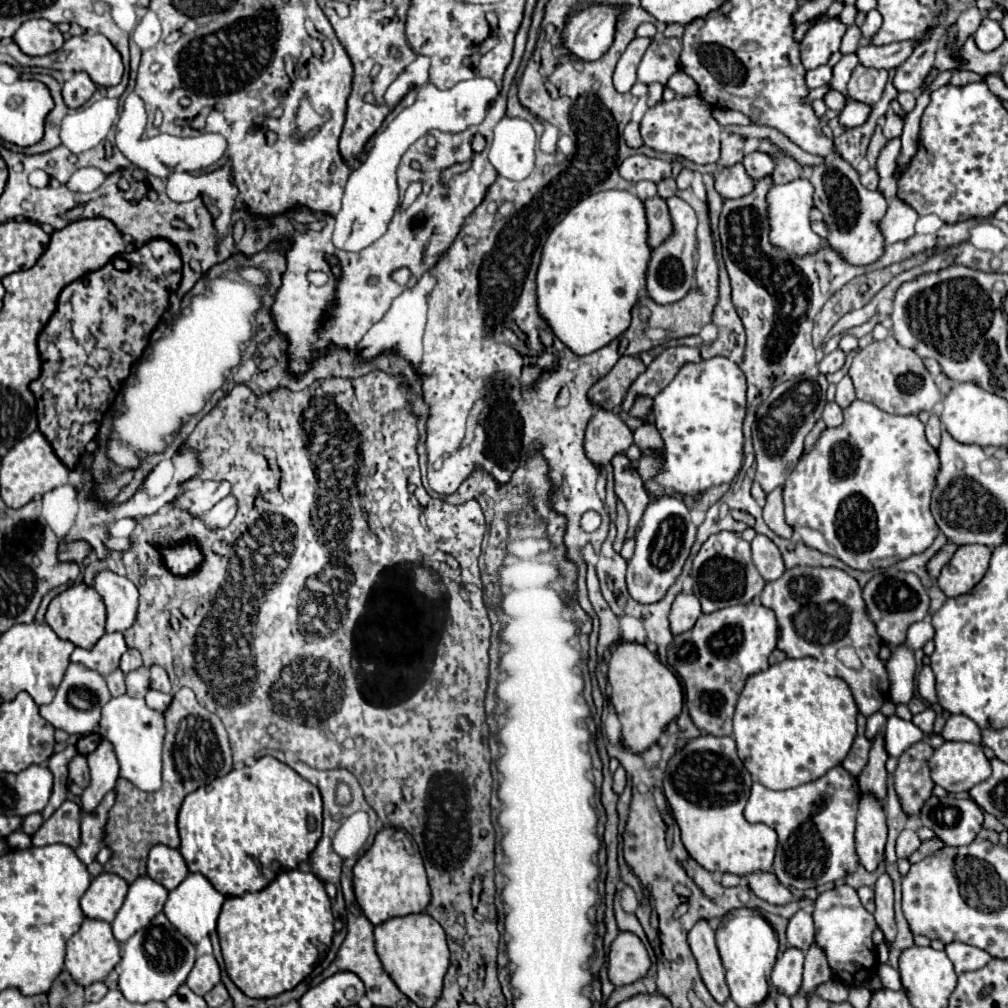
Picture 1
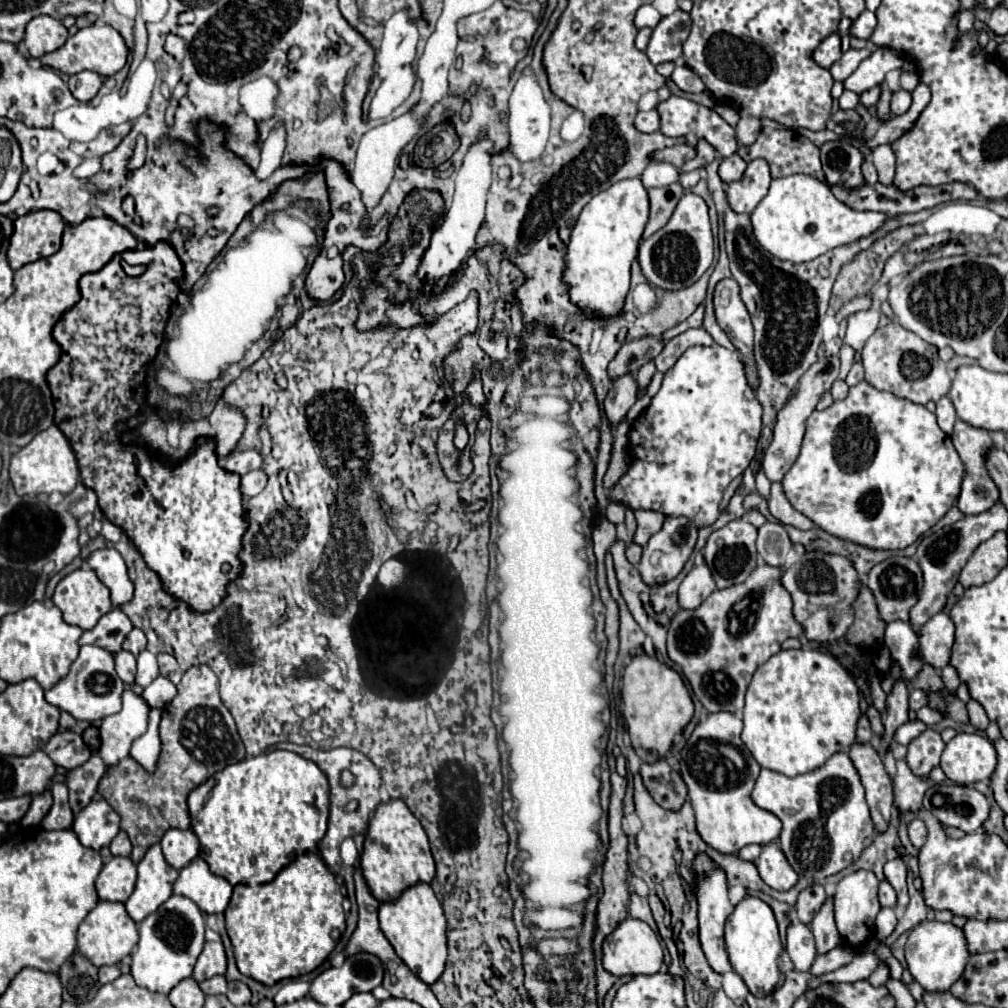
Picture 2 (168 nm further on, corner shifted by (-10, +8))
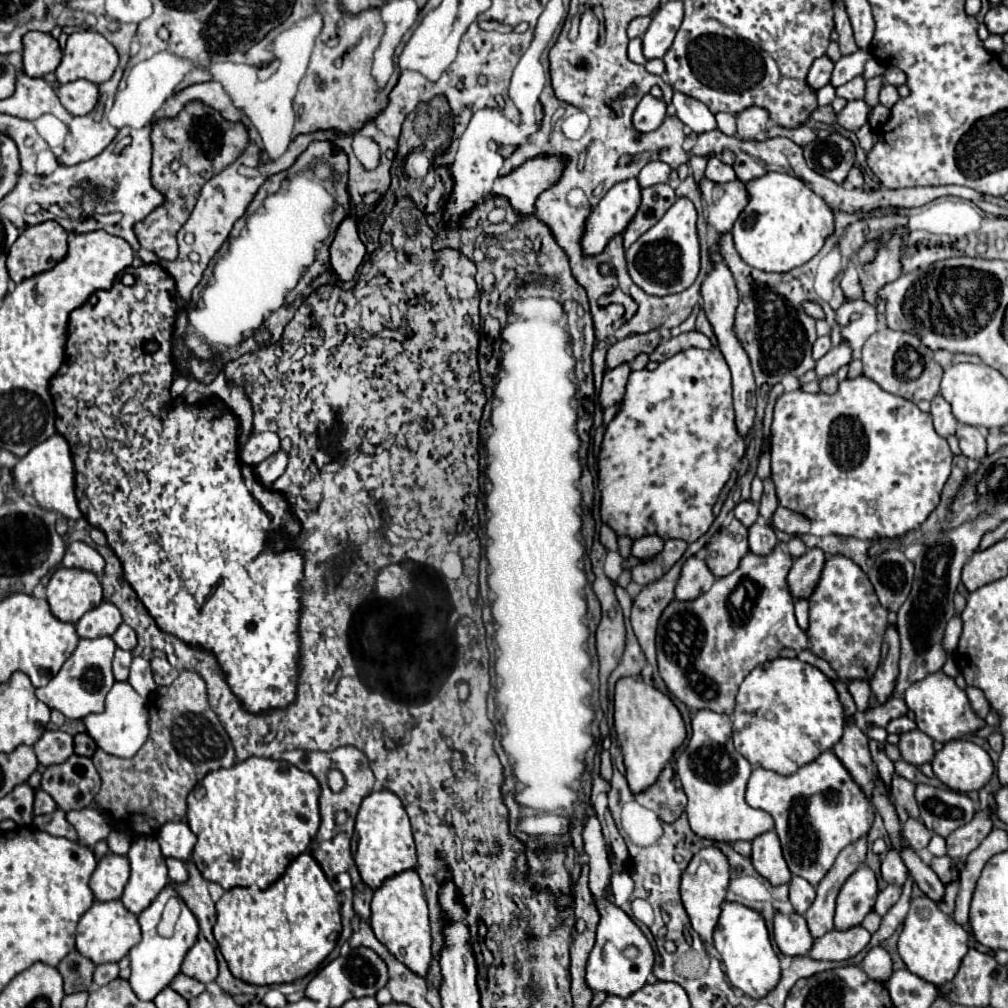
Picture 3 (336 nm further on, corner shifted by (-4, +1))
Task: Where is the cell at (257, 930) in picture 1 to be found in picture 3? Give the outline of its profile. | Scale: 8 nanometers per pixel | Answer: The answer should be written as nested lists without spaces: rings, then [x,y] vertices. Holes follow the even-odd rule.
[[[310,853],[298,855],[290,863],[286,873],[264,891],[252,891],[246,887],[234,887],[226,891],[218,899],[216,911],[218,921],[214,925],[214,937],[232,975],[254,985],[294,983],[314,973],[320,967],[320,963],[328,957],[328,953],[334,949],[334,943],[328,939],[328,935],[332,931],[342,929],[338,895]]]

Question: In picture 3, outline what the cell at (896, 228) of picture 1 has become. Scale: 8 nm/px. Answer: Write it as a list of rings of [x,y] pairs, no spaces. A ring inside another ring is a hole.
[[[766,173],[762,177],[744,181],[748,203],[732,227],[732,239],[738,255],[750,267],[768,273],[786,273],[810,261],[824,239],[834,231],[834,215],[804,181],[784,175]]]

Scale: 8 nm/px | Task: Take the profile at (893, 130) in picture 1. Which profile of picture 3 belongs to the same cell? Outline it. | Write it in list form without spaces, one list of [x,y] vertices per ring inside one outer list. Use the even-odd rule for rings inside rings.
[[[884,83],[882,85],[882,89],[880,89],[880,103],[884,105],[884,107],[892,107],[892,103],[896,103],[896,99],[900,99],[900,95],[898,95],[898,91],[896,91],[896,87],[894,85],[888,85],[888,83]]]

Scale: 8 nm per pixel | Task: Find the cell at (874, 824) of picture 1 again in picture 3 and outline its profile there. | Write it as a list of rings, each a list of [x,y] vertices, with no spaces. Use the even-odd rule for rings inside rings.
[[[846,719],[844,735],[832,751],[838,755],[844,767],[852,771],[856,783],[860,783],[860,787],[864,787],[864,791],[872,795],[872,771],[876,771],[876,767],[868,751],[868,737],[864,735],[864,731],[860,731],[854,719]]]

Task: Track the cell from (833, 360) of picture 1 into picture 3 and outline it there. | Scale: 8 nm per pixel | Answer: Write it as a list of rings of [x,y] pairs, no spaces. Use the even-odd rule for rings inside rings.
[[[818,337],[816,343],[814,343],[814,349],[812,349],[812,357],[814,357],[814,359],[824,357],[824,355],[830,351],[830,347],[832,347],[830,337]]]

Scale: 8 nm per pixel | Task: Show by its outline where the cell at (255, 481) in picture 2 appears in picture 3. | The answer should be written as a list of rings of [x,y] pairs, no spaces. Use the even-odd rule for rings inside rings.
[[[278,451],[276,455],[270,455],[268,459],[256,465],[256,475],[264,485],[272,485],[284,473],[286,465],[288,465],[288,453]]]

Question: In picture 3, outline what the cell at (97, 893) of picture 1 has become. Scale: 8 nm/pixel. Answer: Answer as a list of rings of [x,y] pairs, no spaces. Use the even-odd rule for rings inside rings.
[[[106,853],[92,877],[90,877],[90,889],[94,891],[94,897],[98,901],[112,901],[120,899],[124,885],[128,883],[130,875],[130,863],[126,855],[116,855],[116,853]]]

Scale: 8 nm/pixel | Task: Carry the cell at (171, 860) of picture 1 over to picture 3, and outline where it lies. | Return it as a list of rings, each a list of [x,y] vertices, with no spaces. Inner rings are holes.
[[[168,821],[160,827],[160,831],[156,833],[156,839],[162,847],[162,855],[168,857],[176,857],[186,861],[194,849],[196,843],[196,835],[190,831],[186,821]]]

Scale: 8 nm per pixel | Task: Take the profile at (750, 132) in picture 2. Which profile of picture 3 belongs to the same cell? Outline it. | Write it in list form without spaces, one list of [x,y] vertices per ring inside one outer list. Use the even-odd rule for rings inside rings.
[[[752,105],[752,107],[744,109],[744,111],[740,111],[736,115],[736,121],[738,121],[738,135],[742,139],[752,139],[760,131],[766,131],[770,115],[768,115],[768,111],[764,107]]]

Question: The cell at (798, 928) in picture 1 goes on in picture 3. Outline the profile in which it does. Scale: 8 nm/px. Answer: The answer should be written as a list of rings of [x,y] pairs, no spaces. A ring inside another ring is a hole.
[[[792,875],[792,879],[790,879],[790,903],[792,903],[794,911],[804,915],[808,911],[808,907],[812,905],[814,897],[816,897],[814,887],[806,879]]]

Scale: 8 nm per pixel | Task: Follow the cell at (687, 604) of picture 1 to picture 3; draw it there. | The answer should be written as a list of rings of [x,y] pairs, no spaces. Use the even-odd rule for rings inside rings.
[[[694,555],[694,557],[686,559],[686,563],[682,565],[680,581],[676,585],[676,599],[680,599],[680,601],[696,599],[704,591],[708,591],[708,587],[712,587],[714,581],[716,581],[716,577],[708,569],[706,561]]]

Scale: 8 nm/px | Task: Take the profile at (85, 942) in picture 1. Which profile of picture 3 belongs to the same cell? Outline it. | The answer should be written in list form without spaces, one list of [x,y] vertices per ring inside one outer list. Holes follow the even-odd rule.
[[[120,899],[114,901],[94,901],[92,907],[80,917],[78,929],[76,929],[76,949],[92,959],[92,963],[118,963],[122,957],[128,955],[128,951],[140,941],[140,925],[138,917],[128,911]]]

